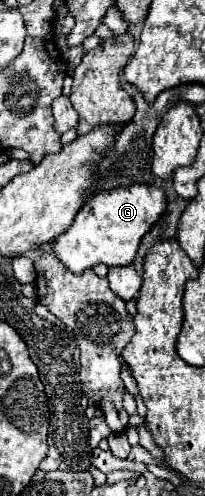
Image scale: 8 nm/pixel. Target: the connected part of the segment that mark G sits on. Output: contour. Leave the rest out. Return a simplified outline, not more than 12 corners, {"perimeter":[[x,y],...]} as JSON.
{"perimeter":[[163,189],[91,197],[53,241],[73,273],[131,265]]}

